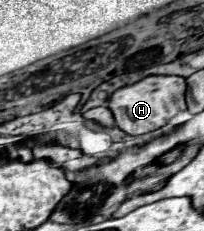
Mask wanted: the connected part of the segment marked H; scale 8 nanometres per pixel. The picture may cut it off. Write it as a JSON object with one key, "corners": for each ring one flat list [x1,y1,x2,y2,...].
{"corners":[[147,76,137,84,119,88,109,98,109,108,115,116,117,128,121,128,125,134,131,134,131,136,147,134,147,132,159,130,175,114,179,114,187,108,185,90,187,90,187,82,181,76]]}

